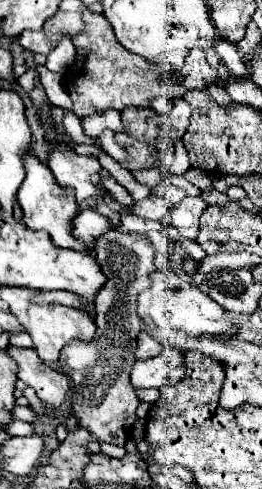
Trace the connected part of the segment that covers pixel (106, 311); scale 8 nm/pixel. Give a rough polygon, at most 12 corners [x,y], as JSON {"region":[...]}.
{"region":[[106,231],[98,331],[60,365],[72,415],[124,447],[140,403],[130,383],[156,249]]}

